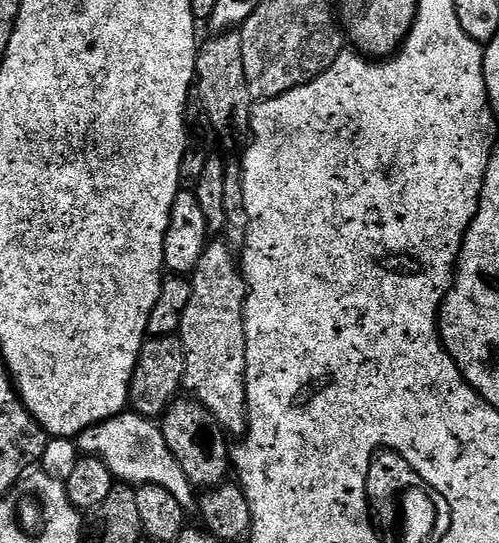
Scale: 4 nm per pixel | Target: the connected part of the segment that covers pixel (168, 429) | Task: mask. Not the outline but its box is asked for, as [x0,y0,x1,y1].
[160,396,232,488]

